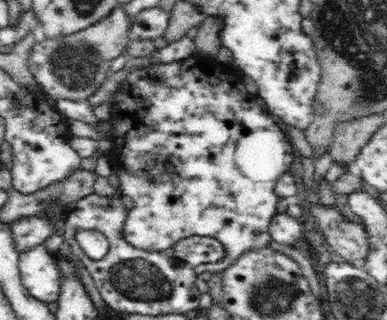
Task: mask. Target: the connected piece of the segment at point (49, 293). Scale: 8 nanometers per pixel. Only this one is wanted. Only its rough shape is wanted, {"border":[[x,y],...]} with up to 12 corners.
{"border":[[43,246],[21,254],[21,284],[44,303],[58,300],[60,274]]}

